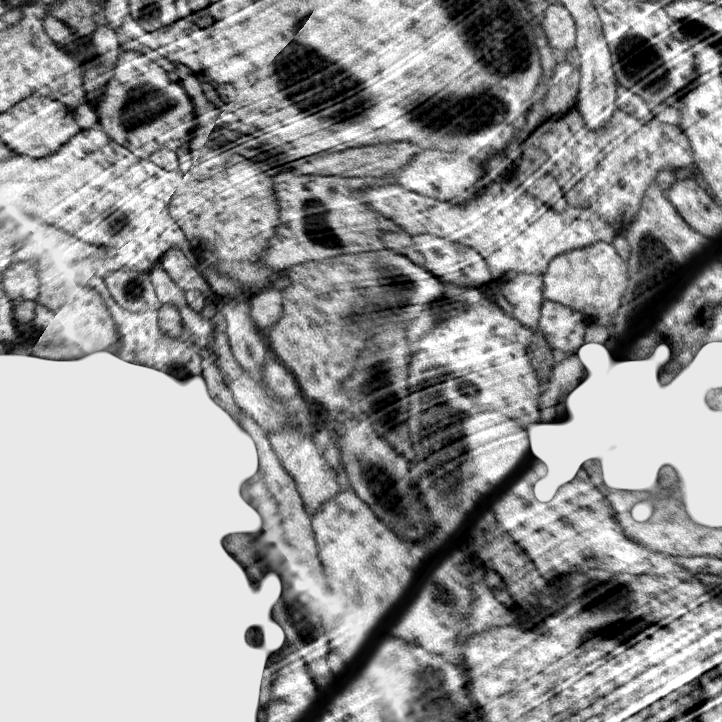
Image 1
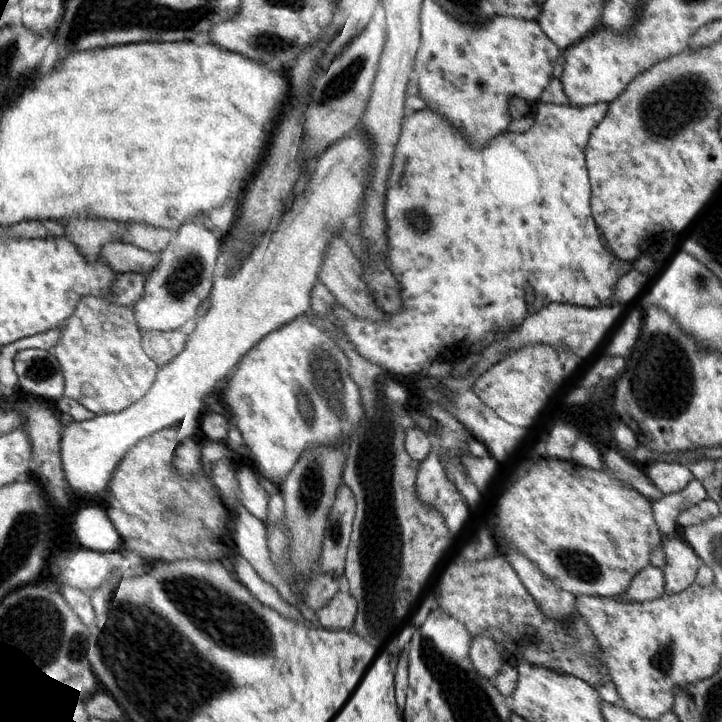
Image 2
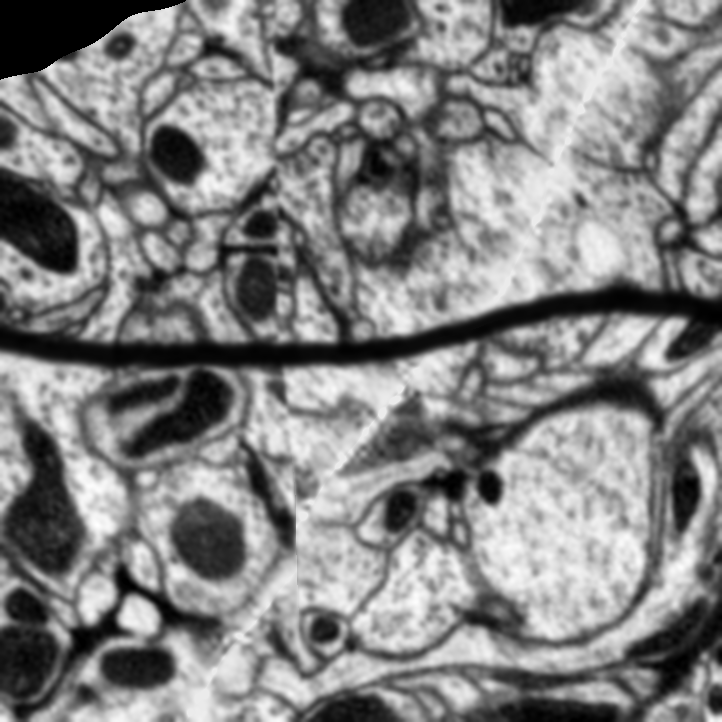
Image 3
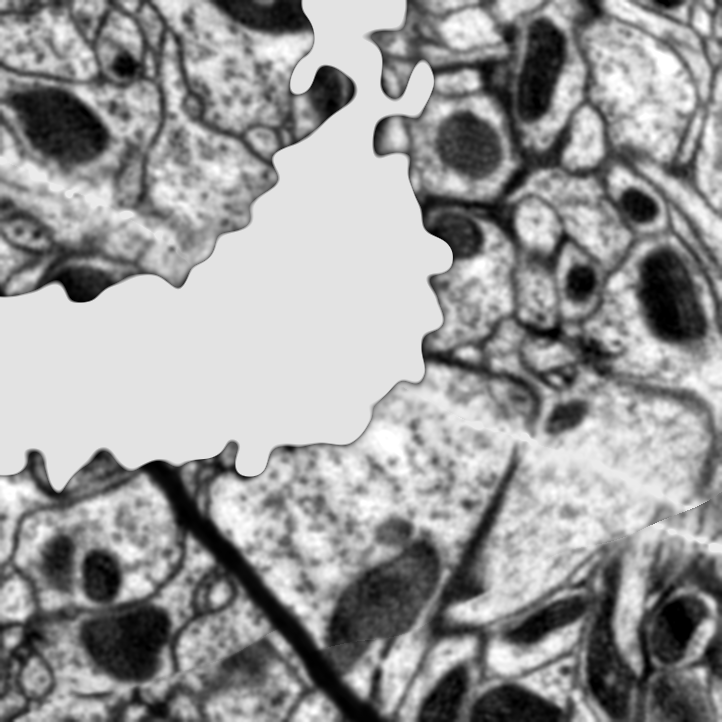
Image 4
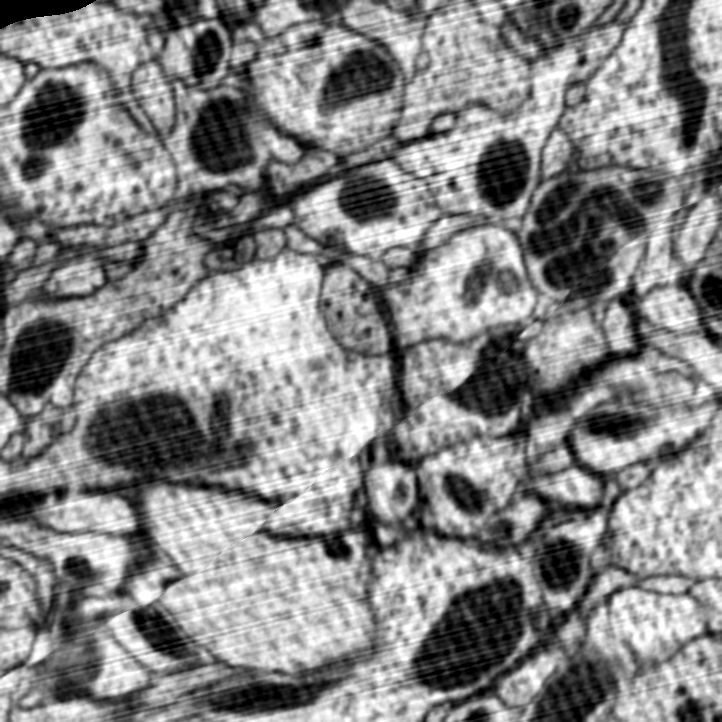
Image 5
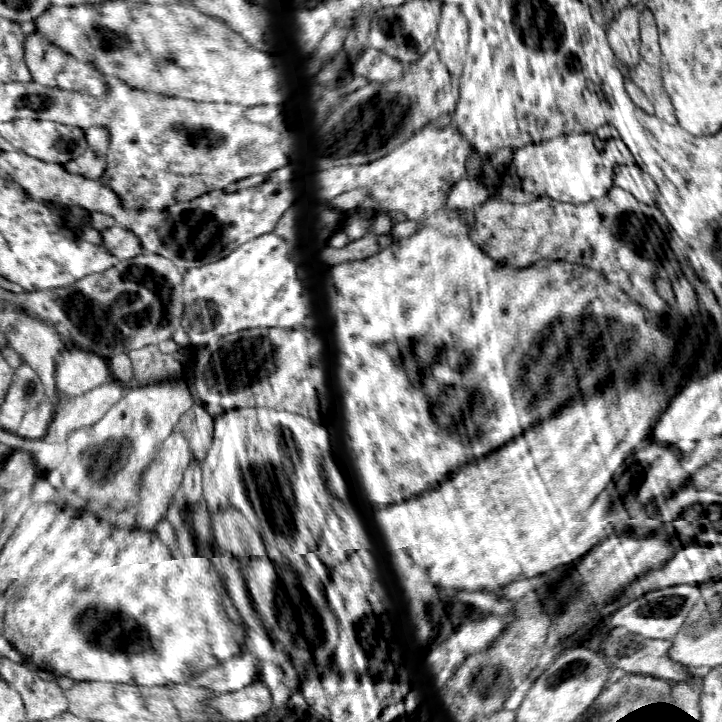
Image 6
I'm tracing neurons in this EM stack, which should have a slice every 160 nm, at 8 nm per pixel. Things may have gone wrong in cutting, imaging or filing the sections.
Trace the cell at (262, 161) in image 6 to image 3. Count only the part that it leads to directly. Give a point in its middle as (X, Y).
(204, 250)

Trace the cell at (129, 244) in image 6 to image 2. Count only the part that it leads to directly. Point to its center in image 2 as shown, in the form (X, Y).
(344, 611)

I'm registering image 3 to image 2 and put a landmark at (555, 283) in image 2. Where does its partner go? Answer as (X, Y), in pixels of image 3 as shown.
(487, 194)

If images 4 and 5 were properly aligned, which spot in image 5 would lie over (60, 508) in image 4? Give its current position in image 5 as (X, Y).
(106, 99)

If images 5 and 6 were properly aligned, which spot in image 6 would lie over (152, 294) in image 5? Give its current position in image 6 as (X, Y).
(516, 229)

